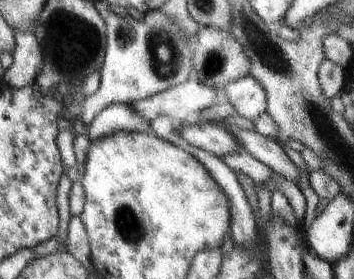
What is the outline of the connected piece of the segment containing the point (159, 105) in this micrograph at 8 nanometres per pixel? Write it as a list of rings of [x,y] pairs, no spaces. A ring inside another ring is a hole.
[[[191,78],[179,86],[131,105],[148,123],[159,115],[165,115],[171,118],[174,124],[195,124],[201,111],[217,106],[218,93],[217,89]]]

